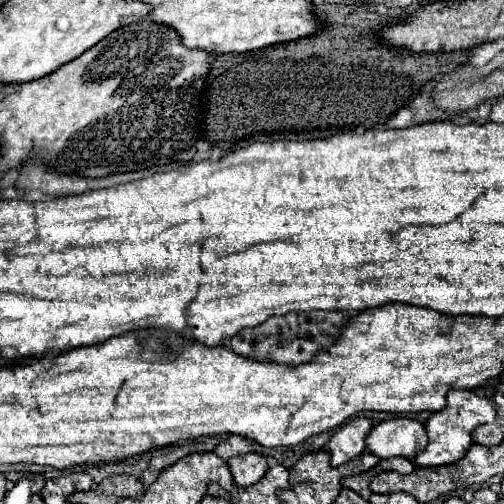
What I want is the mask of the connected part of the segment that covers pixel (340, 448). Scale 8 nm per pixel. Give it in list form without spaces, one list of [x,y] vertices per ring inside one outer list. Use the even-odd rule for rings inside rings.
[[[356,416],[348,424],[340,426],[328,442],[330,464],[342,466],[344,462],[362,454],[366,450],[364,438],[370,432],[370,428],[372,428],[372,422],[368,418],[362,418],[362,416]]]

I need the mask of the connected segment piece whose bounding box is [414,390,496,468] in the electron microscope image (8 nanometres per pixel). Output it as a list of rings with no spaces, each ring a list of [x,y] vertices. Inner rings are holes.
[[[448,390],[448,398],[446,398],[446,408],[434,412],[428,422],[426,422],[426,434],[428,434],[428,446],[424,448],[424,452],[420,452],[414,462],[416,466],[442,466],[442,464],[454,464],[456,460],[460,460],[472,440],[470,440],[470,432],[484,422],[492,422],[496,412],[494,406],[488,398],[480,398],[470,390]]]

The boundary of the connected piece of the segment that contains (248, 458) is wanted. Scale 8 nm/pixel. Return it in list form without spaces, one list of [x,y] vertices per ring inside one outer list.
[[[248,452],[248,454],[238,454],[228,460],[230,472],[234,476],[234,482],[238,486],[250,486],[256,484],[268,470],[268,462],[262,454]]]

